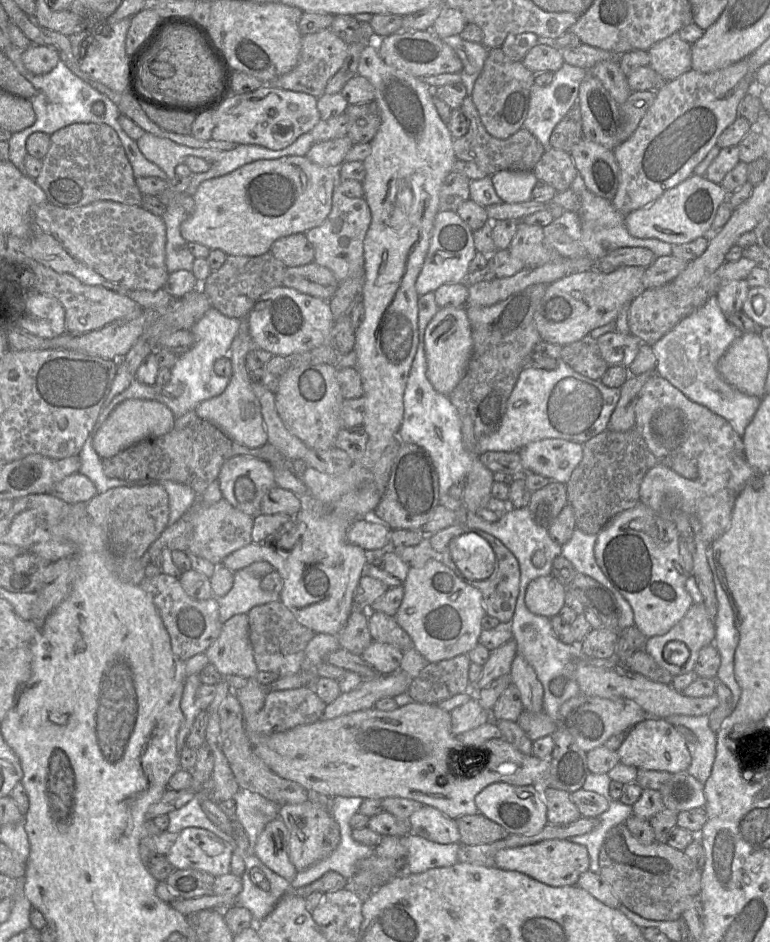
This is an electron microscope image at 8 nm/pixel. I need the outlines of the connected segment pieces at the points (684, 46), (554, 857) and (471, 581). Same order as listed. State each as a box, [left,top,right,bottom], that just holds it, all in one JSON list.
[[648,33,691,82],[495,839,590,887],[437,531,520,624]]

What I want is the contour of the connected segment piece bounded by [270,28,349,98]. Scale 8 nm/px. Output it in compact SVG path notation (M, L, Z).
M330 28L304 35L301 38L301 50L295 67L270 84L281 89L303 92L319 98L324 94L328 81L344 64L348 55L348 46Z

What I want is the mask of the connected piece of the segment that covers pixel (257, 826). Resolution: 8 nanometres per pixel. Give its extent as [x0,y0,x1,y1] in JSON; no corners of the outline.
[235,789,279,851]

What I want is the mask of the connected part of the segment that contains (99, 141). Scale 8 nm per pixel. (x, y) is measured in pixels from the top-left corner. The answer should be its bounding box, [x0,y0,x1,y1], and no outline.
[35,123,143,209]

